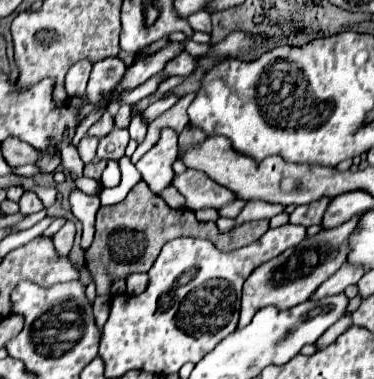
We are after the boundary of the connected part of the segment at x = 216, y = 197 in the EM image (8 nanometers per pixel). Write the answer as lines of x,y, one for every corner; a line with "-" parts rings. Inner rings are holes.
186,170
184,174
174,176
172,184
184,194
186,206
190,210
198,210
204,206
222,208
224,204
230,204
236,200
236,194
228,192
228,188
220,188
212,178
204,176
200,170

